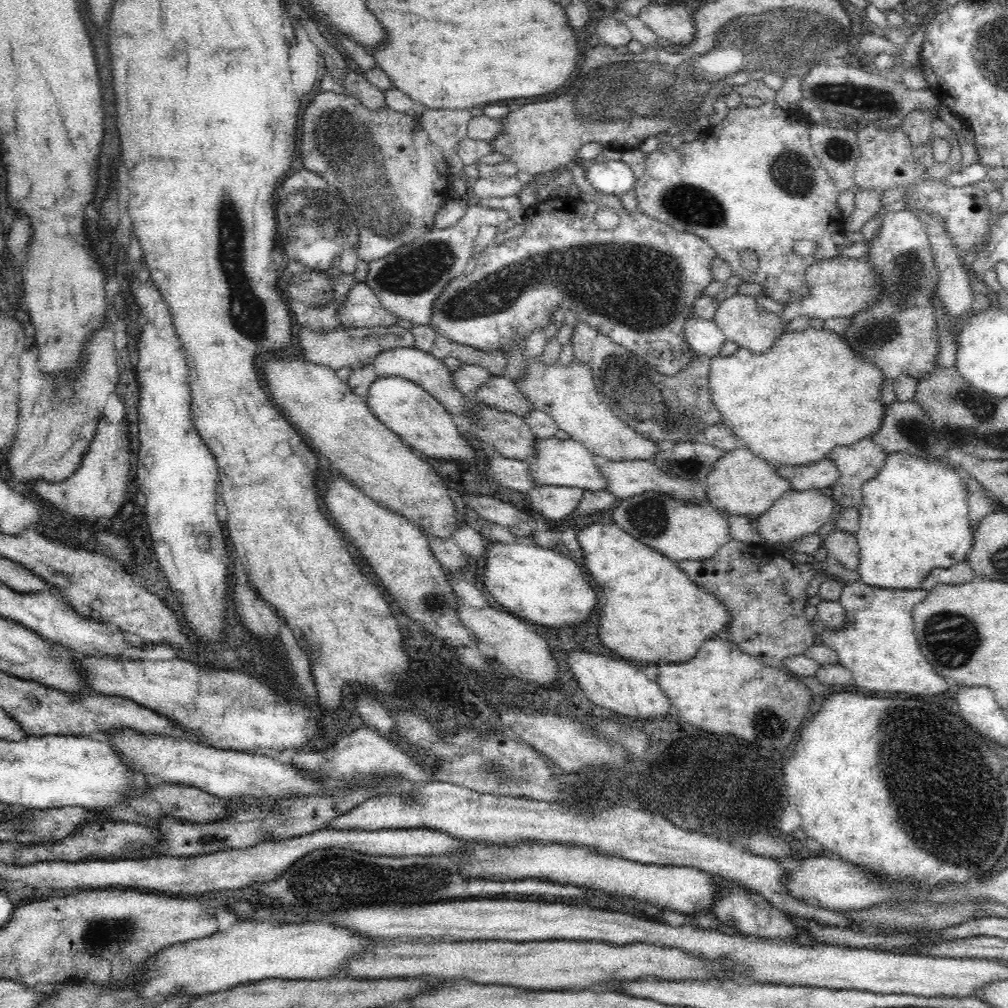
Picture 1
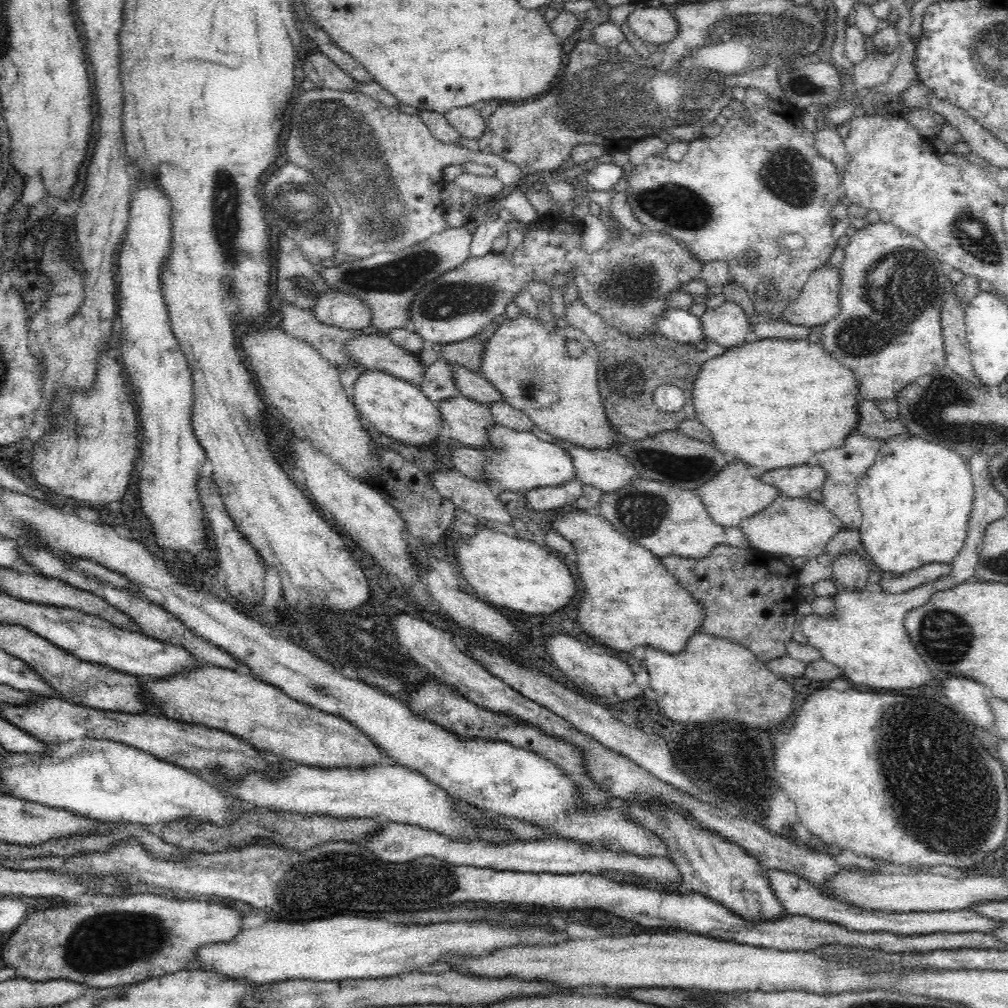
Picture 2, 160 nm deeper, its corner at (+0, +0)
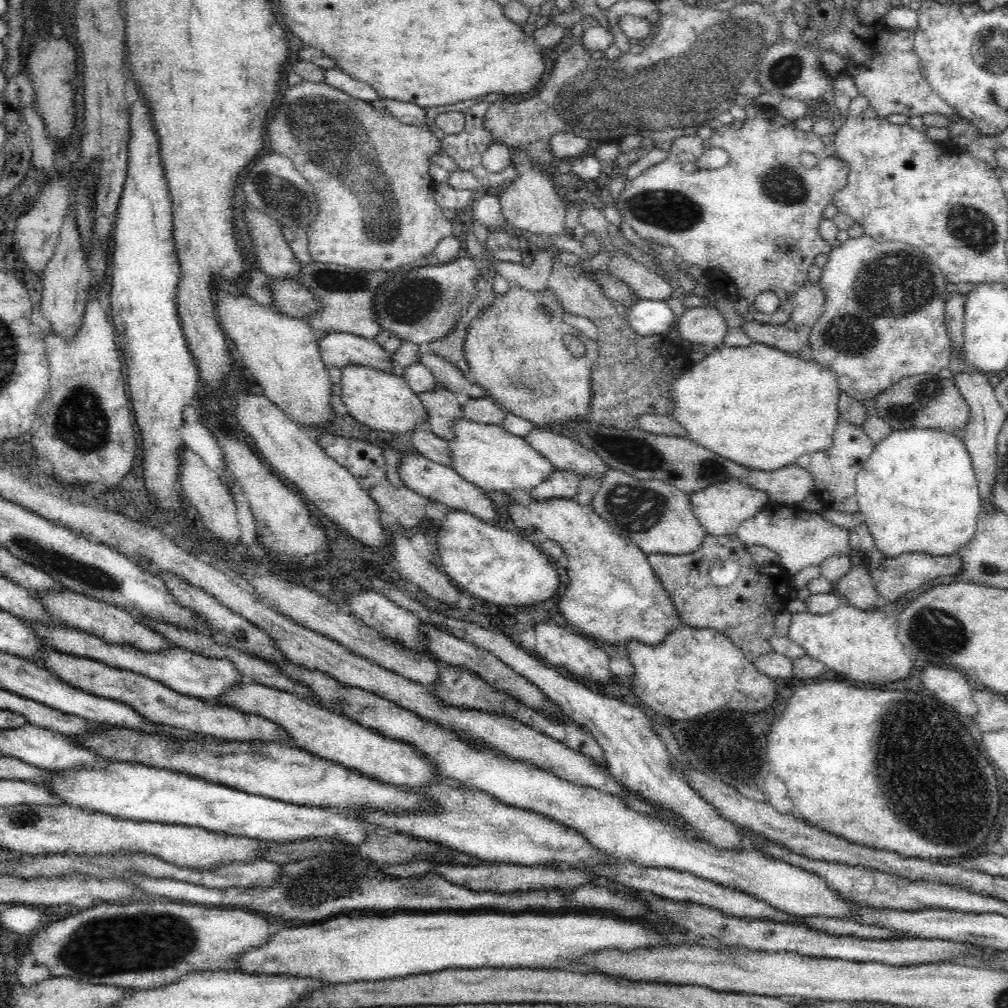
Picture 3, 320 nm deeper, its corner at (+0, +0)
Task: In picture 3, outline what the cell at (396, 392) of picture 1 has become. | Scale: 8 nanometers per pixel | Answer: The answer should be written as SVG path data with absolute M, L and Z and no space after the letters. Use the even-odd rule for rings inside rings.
M346 364L340 368L340 398L348 415L366 428L382 432L411 432L425 426L426 409L402 375L370 366Z

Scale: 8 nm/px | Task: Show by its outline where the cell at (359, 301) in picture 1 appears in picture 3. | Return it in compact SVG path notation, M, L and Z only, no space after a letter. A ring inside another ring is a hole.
M269 278L274 308L289 317L304 318L320 306L320 301L304 285L292 278Z

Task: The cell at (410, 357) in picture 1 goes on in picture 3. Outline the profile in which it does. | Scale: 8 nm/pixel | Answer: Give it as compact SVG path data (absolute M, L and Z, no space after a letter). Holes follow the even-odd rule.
M329 332L317 339L320 359L327 367L341 368L346 364L370 366L378 370L392 371L390 355L374 341L358 335Z

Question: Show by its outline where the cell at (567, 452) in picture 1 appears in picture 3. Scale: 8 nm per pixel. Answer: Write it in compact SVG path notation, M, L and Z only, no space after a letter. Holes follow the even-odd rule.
M458 418L448 422L448 426L454 431L454 438L446 440L448 455L452 460L449 467L484 492L500 491L510 494L514 490L524 490L528 493L545 482L555 470L544 456L526 443L524 437L510 434L500 425Z

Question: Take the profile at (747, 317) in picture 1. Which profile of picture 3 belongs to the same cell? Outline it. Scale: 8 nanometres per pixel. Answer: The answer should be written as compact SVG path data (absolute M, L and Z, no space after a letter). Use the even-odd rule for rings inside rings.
M697 306L685 309L677 319L679 338L690 343L720 346L726 336L726 321L714 306Z

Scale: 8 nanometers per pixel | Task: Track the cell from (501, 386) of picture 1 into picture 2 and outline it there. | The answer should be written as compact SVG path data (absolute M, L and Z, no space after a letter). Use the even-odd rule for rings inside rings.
M452 363L452 379L458 394L479 403L503 402L502 393L492 387L492 383L480 372Z

